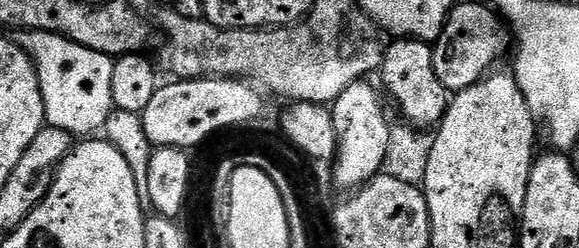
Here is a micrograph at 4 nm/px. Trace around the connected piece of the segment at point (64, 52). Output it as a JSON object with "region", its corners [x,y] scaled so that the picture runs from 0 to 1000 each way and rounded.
{"region":[[[78,121],[33,125],[28,165],[55,230],[66,290],[81,504],[138,556],[164,544],[159,536],[166,528],[171,536],[197,440],[192,310],[199,238]]]}

